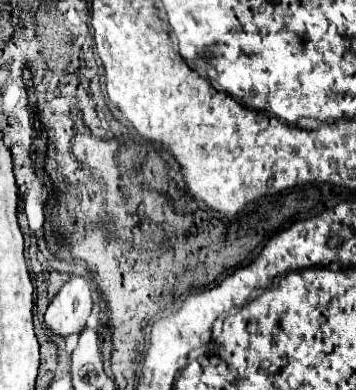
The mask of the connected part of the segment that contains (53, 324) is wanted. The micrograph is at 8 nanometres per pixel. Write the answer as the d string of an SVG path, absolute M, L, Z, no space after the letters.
M72 277L64 283L60 293L50 301L44 313L44 325L54 333L68 337L86 327L92 311L90 285L84 277Z

